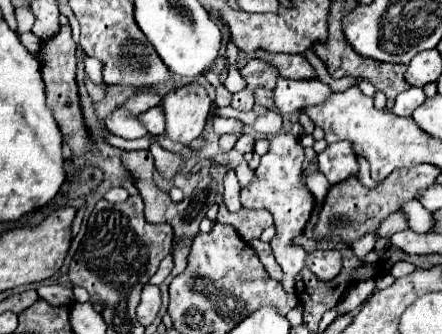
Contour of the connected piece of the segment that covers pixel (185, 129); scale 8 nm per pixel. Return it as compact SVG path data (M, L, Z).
M184 85L164 97L165 131L167 135L189 145L205 127L211 99L201 85Z

